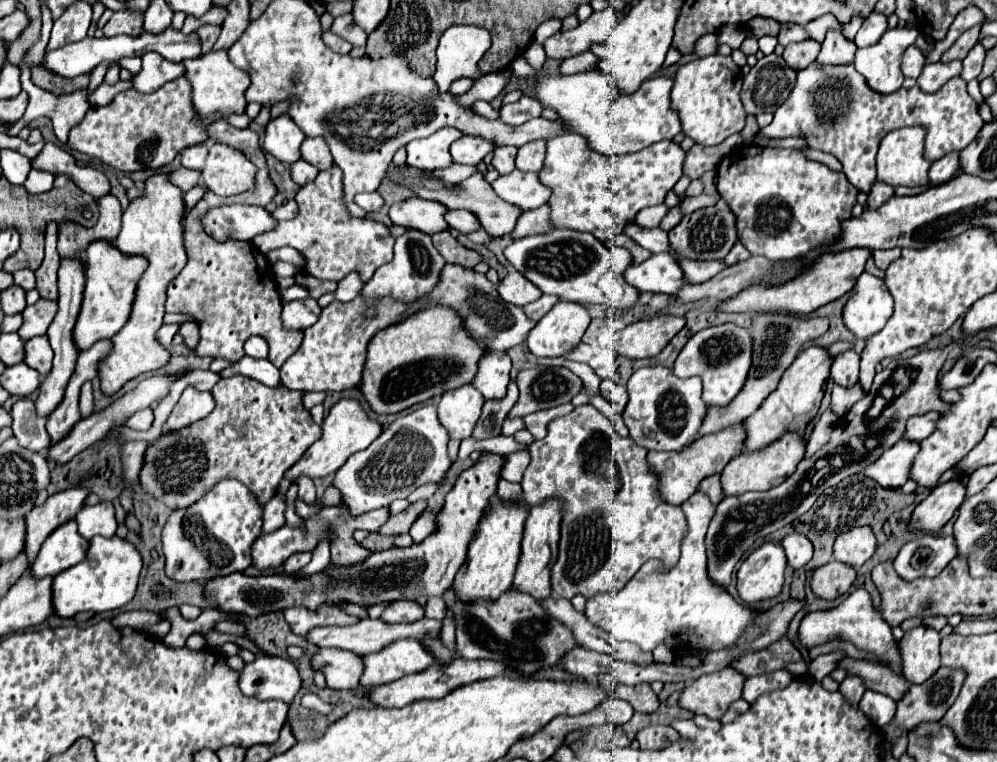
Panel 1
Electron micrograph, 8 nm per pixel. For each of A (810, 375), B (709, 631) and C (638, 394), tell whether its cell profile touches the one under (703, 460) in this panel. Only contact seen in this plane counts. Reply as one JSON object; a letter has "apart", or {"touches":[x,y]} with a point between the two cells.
{"A":{"touches":[742,437]},"B":{"touches":[688,498]},"C":{"touches":[673,450]}}

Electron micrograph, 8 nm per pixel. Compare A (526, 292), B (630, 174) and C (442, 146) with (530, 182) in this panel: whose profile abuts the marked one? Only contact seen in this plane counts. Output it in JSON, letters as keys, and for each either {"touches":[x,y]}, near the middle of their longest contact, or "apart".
{"A":"apart","B":{"touches":[547,186]},"C":"apart"}

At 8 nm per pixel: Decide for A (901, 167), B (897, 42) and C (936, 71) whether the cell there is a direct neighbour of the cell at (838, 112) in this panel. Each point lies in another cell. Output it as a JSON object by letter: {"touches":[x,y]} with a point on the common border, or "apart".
{"A":{"touches":[900,128]},"B":{"touches":[869,85]},"C":{"touches":[936,90]}}

